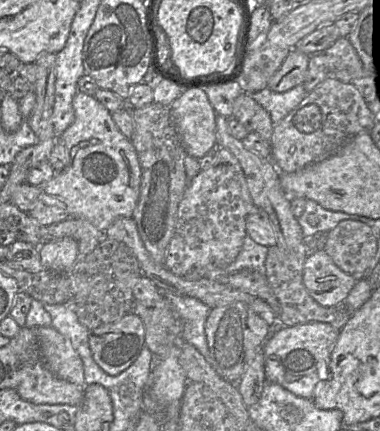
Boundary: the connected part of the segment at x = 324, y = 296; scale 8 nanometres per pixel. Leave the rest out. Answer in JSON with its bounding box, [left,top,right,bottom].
[302,249,357,307]

